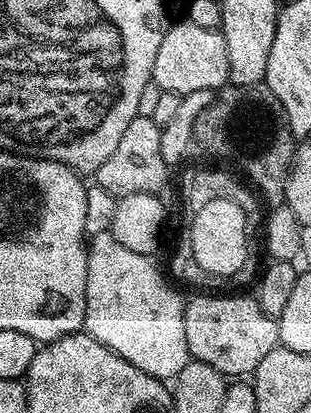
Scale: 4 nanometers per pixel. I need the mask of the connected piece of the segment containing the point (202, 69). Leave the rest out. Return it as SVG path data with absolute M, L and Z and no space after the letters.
M186 20L172 21L161 40L161 48L157 48L157 60L153 60L151 77L164 90L180 96L189 92L218 92L229 82L229 48L225 48L225 40L219 30L200 28Z

